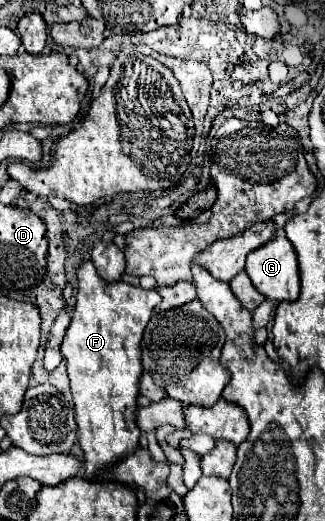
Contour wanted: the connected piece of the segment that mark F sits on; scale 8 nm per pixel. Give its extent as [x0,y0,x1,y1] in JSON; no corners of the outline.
[61,260,161,472]

